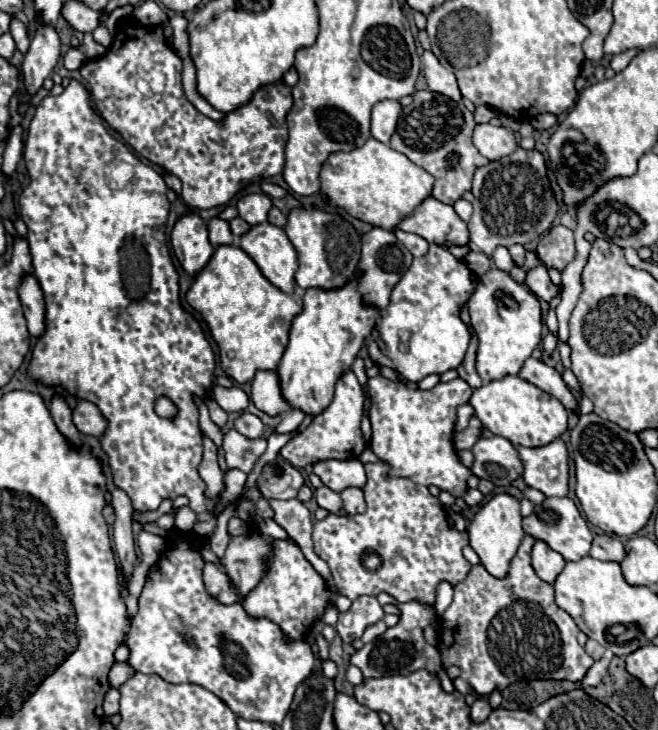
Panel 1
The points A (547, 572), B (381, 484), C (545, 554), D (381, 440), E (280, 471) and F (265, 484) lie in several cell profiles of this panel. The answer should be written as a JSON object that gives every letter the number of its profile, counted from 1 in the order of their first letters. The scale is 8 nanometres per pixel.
{"A":1,"B":2,"C":1,"D":3,"E":4,"F":4}

